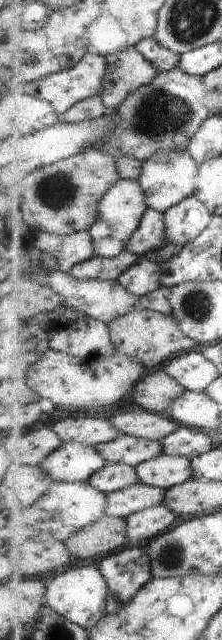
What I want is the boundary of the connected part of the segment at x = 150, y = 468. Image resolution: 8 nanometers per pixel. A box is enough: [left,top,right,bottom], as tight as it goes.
[137,454,194,491]

